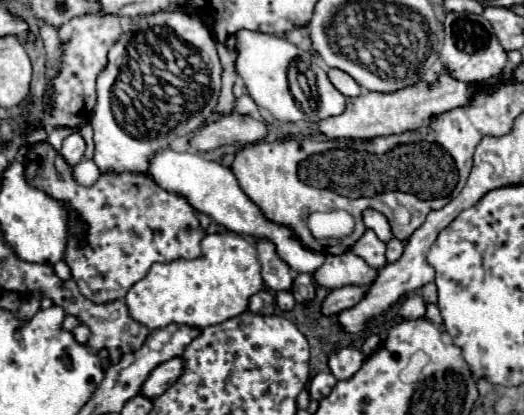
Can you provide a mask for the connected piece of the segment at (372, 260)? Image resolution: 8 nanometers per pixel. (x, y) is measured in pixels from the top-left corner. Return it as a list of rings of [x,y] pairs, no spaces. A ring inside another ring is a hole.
[[[366,230],[366,234],[352,246],[352,252],[364,258],[374,270],[386,266],[386,244],[380,242],[372,230]]]

